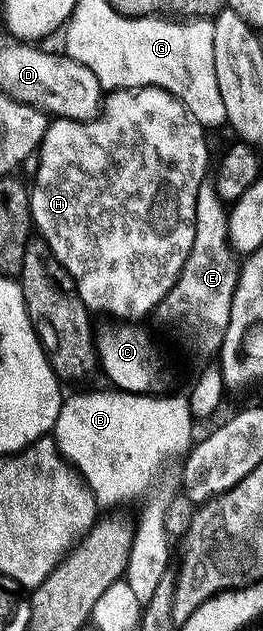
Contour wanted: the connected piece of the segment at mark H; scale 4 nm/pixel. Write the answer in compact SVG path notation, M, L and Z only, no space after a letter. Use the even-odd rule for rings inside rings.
M156 86L108 93L102 114L92 122L55 120L48 125L47 135L37 155L39 171L35 174L35 184L33 183L33 189L30 191L32 220L38 237L49 244L53 256L57 256L65 272L73 276L77 284L77 292L88 310L96 315L108 314L109 317L115 318L111 320L122 320L127 324L135 324L143 320L139 318L145 317L146 314L154 315L165 300L165 296L169 296L169 292L175 287L185 268L185 260L189 260L189 252L193 252L193 240L197 236L197 200L201 188L208 181L209 171L213 166L207 134L208 131L189 112L189 108L180 98L175 98L169 92Z

